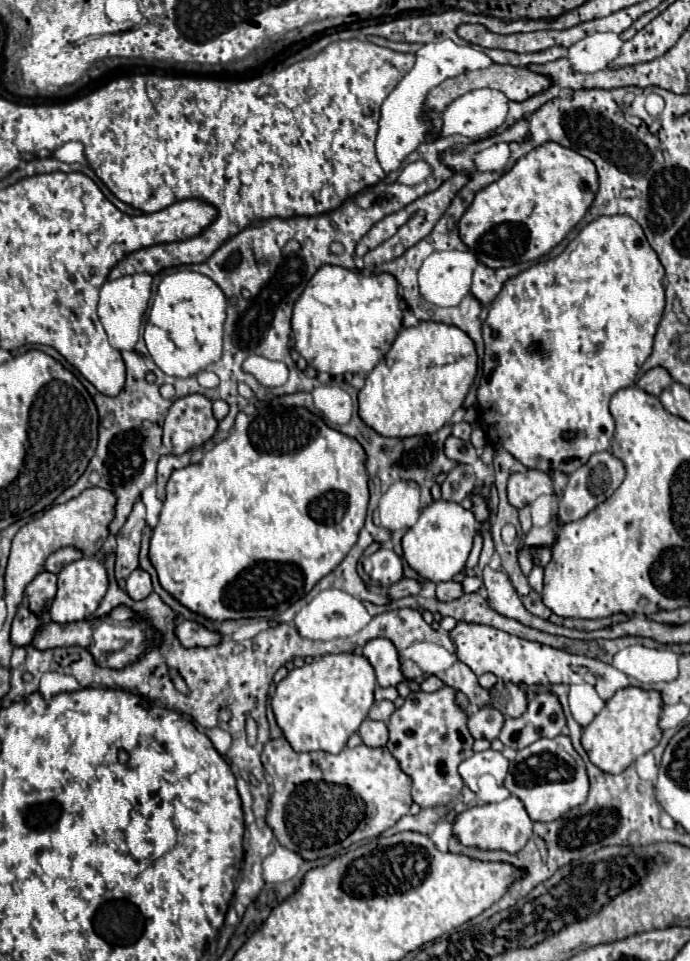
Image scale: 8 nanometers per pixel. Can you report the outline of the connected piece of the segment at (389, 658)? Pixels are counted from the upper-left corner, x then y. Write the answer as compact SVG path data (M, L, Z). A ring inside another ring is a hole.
M374 638L364 644L362 654L368 658L372 664L378 684L380 686L396 686L398 682L407 683L412 692L420 691L420 685L415 681L407 682L402 678L400 672L400 660L398 660L398 650L394 644L386 638Z

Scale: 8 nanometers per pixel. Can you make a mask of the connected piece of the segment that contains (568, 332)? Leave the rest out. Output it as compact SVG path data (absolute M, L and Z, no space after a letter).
M600 216L598 220L586 224L580 234L566 246L566 250L546 262L538 262L530 266L528 270L520 272L518 276L510 278L500 294L492 300L488 318L484 320L482 334L486 352L482 358L482 380L478 386L478 422L484 428L490 444L494 448L504 448L510 452L518 462L522 462L526 468L538 468L538 470L558 470L564 474L572 474L582 464L588 462L588 458L594 452L602 452L610 448L612 436L614 436L614 418L610 414L610 398L628 386L636 384L638 370L646 362L646 358L652 354L652 342L658 328L658 322L664 312L664 268L656 256L656 252L646 242L646 236L638 222L634 222L630 216Z

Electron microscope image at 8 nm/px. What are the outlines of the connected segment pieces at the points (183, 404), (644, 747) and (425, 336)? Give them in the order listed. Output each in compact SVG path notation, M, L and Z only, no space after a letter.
M190 394L176 400L164 422L162 444L168 454L184 454L202 446L214 436L218 420L212 414L212 402L202 394Z
M622 688L604 706L604 710L584 728L582 746L594 766L608 774L620 774L638 756L650 752L662 736L658 726L662 712L662 698L654 690Z
M420 322L412 328L402 328L394 340L390 350L394 356L392 368L382 360L368 376L364 388L358 392L358 414L366 426L376 430L386 438L410 438L418 434L434 434L444 424L450 422L454 410L458 410L476 378L478 356L474 350L474 342L466 332L456 326L436 324L436 322Z

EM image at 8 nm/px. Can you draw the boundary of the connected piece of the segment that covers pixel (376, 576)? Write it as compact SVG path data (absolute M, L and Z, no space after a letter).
M380 548L378 552L366 556L362 560L362 568L370 576L370 580L374 580L382 586L396 584L398 580L404 578L400 556L388 548Z

